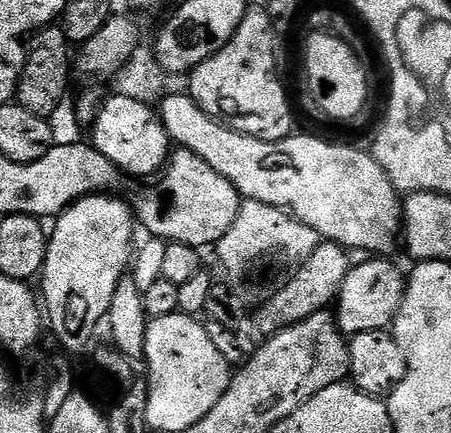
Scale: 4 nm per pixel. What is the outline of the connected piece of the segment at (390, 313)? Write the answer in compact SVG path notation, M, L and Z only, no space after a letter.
M370 257L367 263L351 266L336 300L336 318L342 334L349 337L360 333L387 330L398 315L402 297L406 292L404 275L401 275L386 257Z

